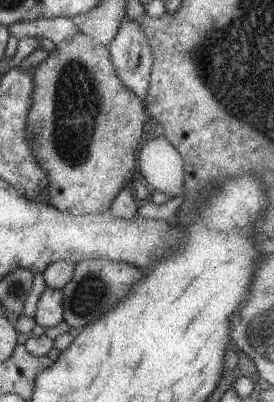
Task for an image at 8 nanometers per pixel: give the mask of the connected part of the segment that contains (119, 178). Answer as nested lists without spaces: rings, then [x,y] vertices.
[[[76,32],[63,40],[55,41],[54,45],[54,49],[49,51],[47,57],[33,69],[32,103],[29,107],[27,116],[25,117],[25,135],[27,136],[27,144],[31,149],[34,159],[41,165],[49,179],[48,187],[46,187],[43,195],[43,200],[60,211],[70,212],[77,216],[104,212],[109,209],[112,200],[118,195],[118,192],[122,187],[124,187],[128,181],[133,180],[134,153],[136,153],[138,141],[140,141],[140,137],[142,137],[142,127],[144,127],[144,123],[146,123],[149,116],[146,113],[143,101],[128,88],[125,88],[122,85],[120,78],[116,75],[107,46],[98,43],[96,40],[84,35],[82,32]]]

